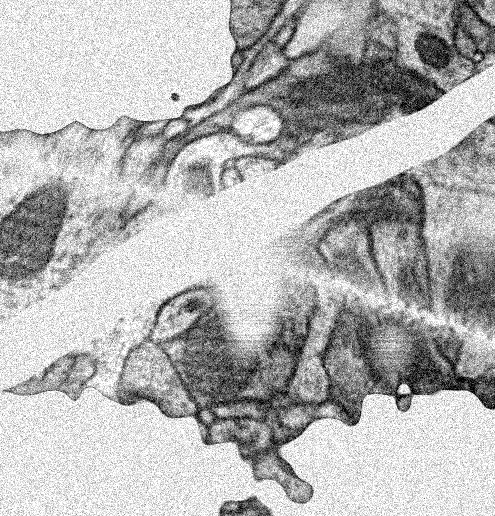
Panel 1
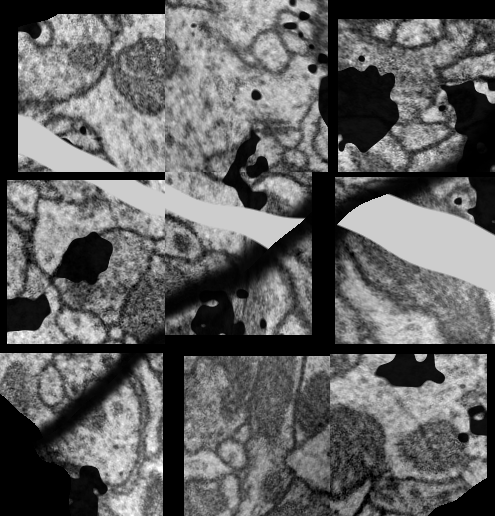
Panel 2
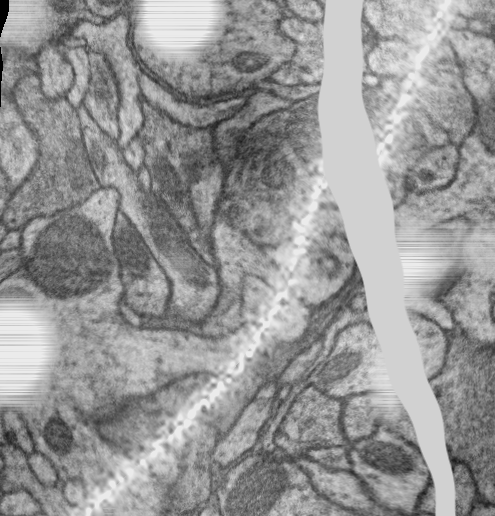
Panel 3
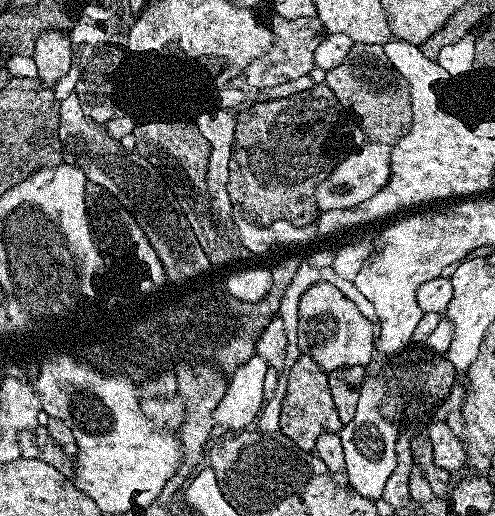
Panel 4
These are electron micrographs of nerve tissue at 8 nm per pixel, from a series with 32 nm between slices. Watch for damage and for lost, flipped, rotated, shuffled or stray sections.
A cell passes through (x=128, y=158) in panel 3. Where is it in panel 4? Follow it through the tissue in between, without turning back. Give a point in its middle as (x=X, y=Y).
(x=118, y=128)

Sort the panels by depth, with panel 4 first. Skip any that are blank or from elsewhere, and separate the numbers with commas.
4, 1, 2, 3

